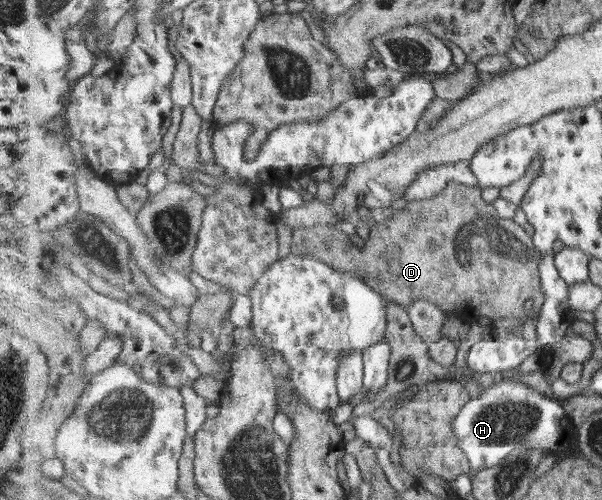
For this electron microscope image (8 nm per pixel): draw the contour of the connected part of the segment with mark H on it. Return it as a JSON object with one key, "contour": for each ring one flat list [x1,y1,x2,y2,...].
{"contour":[[514,371,496,380,489,388,482,390,479,396,466,403,453,419,458,445,467,454,472,469,480,471,500,465,520,447,543,449,545,453,552,453,555,455,556,464,564,464,575,459,572,453,574,447,579,447,579,432,572,426,572,421,564,413,562,405,558,400,548,398,542,392,538,393,536,389,526,385,520,379,520,374,521,372]]}

